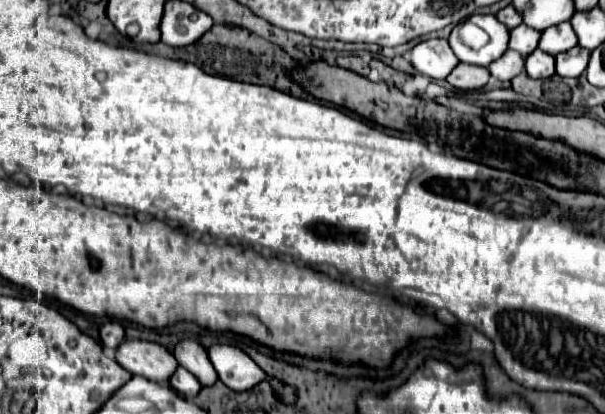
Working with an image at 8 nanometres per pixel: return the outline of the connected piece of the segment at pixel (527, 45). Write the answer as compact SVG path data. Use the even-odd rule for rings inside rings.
M519 24L517 28L511 30L511 40L509 40L509 48L517 50L523 58L527 58L539 44L539 30L529 28L527 24Z

